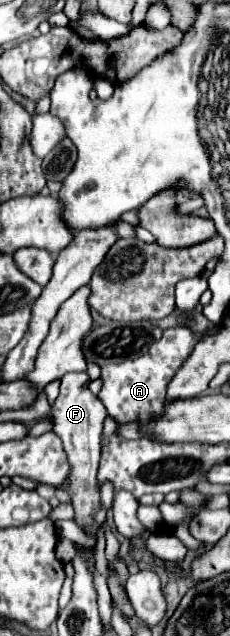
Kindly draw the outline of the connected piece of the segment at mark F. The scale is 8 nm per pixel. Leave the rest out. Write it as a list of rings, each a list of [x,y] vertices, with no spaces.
[[[68,373],[60,381],[60,395],[56,403],[52,405],[52,423],[54,423],[54,433],[62,439],[64,449],[68,453],[68,461],[72,465],[70,471],[70,485],[68,489],[72,491],[72,501],[70,505],[74,507],[76,521],[92,525],[92,513],[100,511],[100,493],[96,485],[96,471],[98,471],[98,459],[100,459],[100,435],[102,435],[102,425],[106,419],[106,407],[102,401],[98,401],[96,395],[88,391],[88,375],[86,373]]]

